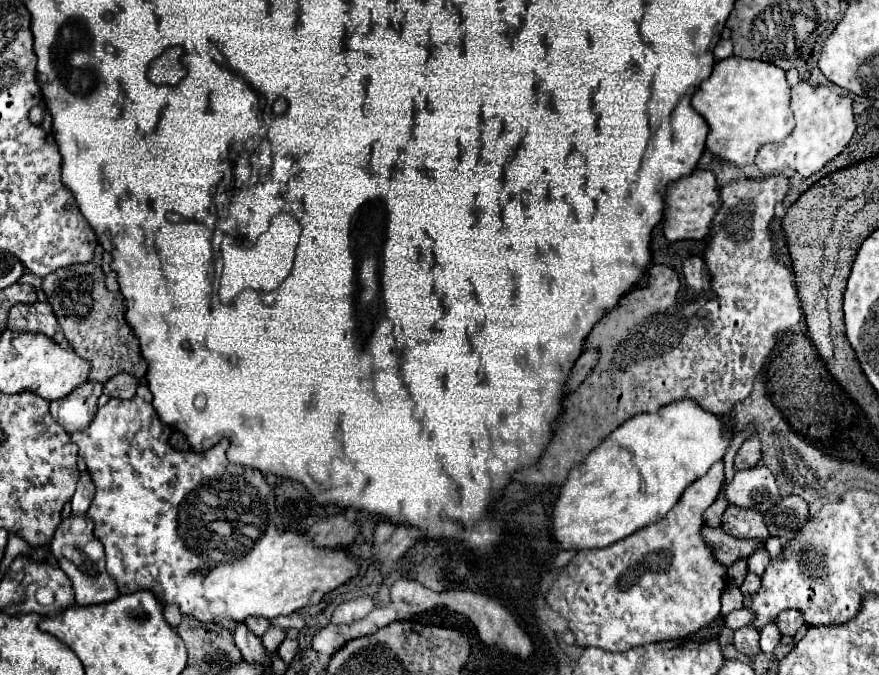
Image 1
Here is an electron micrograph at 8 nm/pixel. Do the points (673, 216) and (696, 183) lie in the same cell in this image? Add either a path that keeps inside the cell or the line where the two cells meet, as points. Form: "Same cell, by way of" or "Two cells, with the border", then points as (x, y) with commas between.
Same cell, by way of (673, 198)

